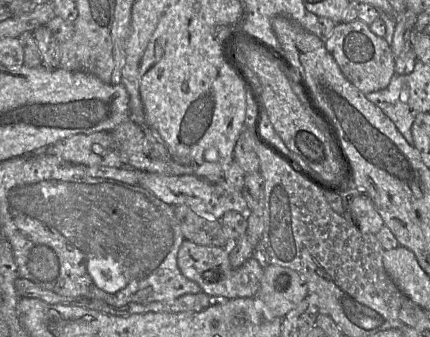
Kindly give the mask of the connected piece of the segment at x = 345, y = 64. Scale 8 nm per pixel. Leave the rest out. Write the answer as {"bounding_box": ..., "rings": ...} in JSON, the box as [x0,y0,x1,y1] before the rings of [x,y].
{"bounding_box":[324,19,395,94],"rings":[[[359,19],[335,24],[324,43],[344,76],[363,94],[386,88],[395,74],[395,58],[390,43],[375,35],[369,25]]]}

